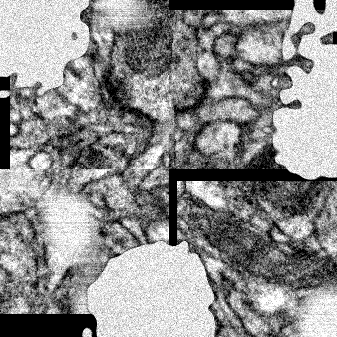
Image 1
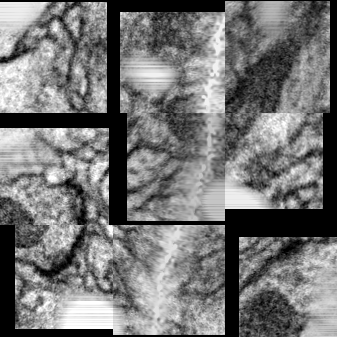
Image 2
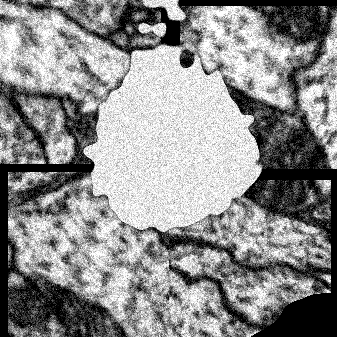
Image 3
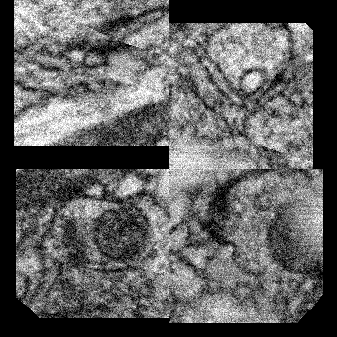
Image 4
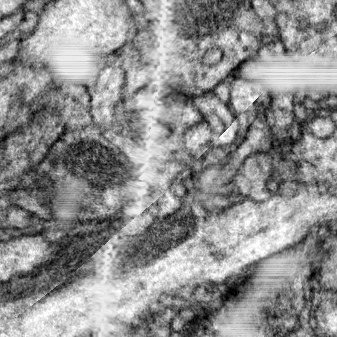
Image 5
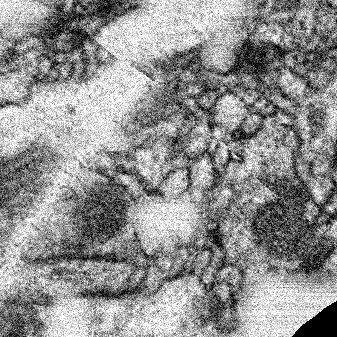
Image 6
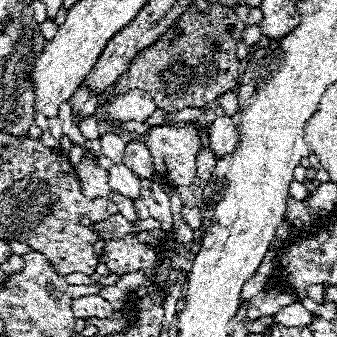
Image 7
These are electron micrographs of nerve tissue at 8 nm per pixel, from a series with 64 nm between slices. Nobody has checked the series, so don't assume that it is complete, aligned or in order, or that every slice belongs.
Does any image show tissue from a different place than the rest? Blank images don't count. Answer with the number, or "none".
3

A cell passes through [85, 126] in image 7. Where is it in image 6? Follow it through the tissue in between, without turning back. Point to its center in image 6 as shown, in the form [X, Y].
[180, 257]

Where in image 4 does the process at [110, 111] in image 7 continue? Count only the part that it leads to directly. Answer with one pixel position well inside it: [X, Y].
[185, 283]

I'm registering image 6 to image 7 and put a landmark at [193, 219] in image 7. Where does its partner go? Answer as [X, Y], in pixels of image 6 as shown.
[166, 82]

